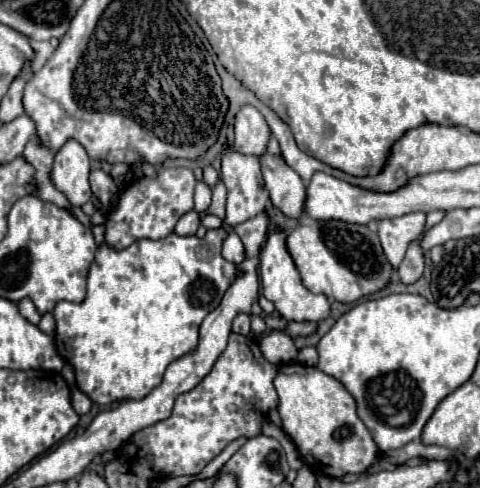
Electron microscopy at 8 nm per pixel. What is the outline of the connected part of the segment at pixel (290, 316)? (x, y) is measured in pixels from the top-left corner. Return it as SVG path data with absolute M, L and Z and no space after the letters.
M274 229L274 233L268 235L266 243L260 249L260 279L262 279L262 293L268 301L274 303L276 311L288 319L288 321L322 321L330 315L330 303L326 295L314 295L302 285L300 273L288 253L286 247L286 231Z

